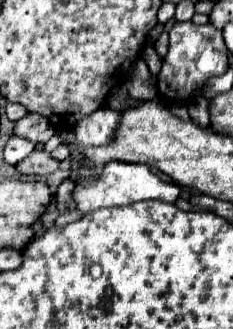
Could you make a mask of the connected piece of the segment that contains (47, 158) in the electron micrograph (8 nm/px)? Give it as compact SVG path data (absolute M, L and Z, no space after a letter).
M34 150L28 158L24 158L16 170L20 174L36 174L36 176L48 176L54 174L60 166L60 160L56 160L50 152L46 150Z

